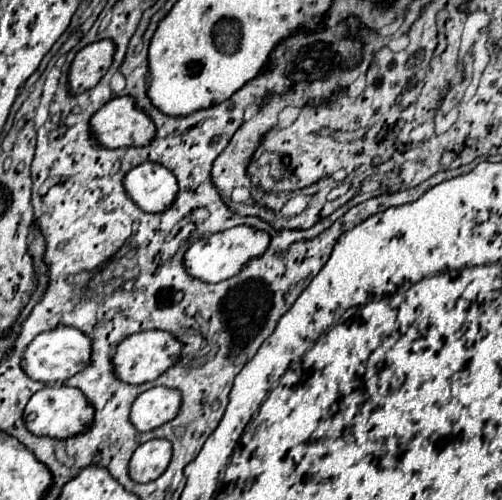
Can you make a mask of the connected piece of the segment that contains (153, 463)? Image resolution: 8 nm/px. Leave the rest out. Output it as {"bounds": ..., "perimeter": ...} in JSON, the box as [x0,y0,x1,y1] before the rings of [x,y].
{"bounds":[130,438,172,482],"perimeter":[[[154,438],[136,448],[130,458],[130,478],[134,482],[152,482],[170,464],[172,444],[166,438]]]}

